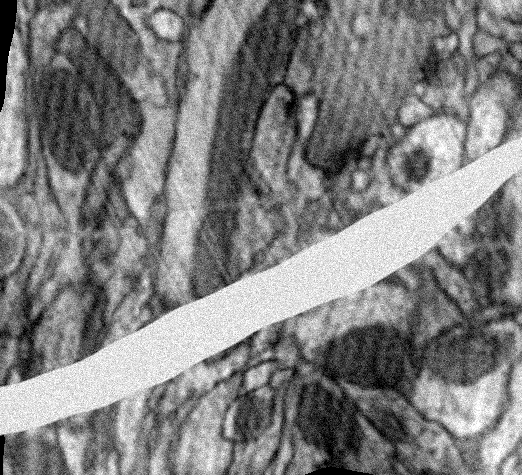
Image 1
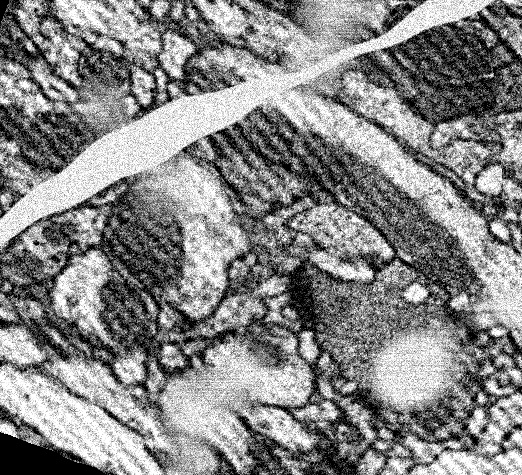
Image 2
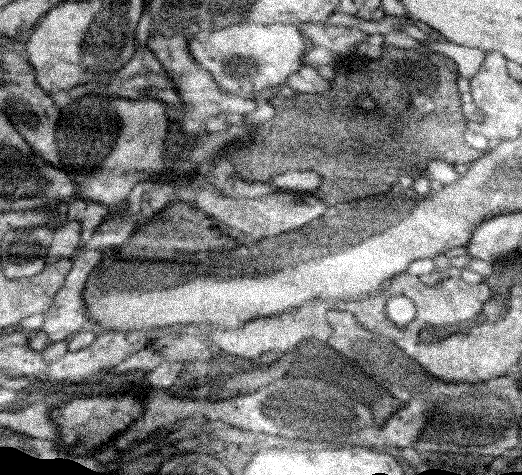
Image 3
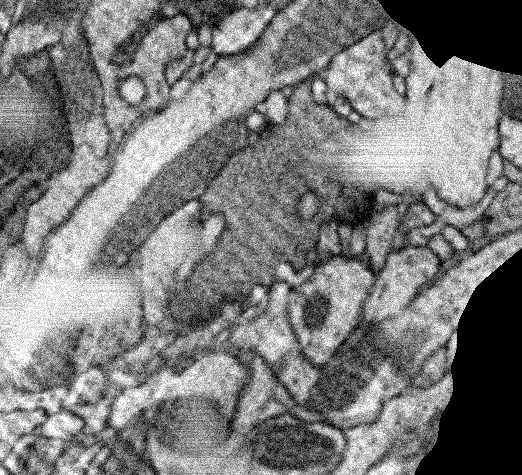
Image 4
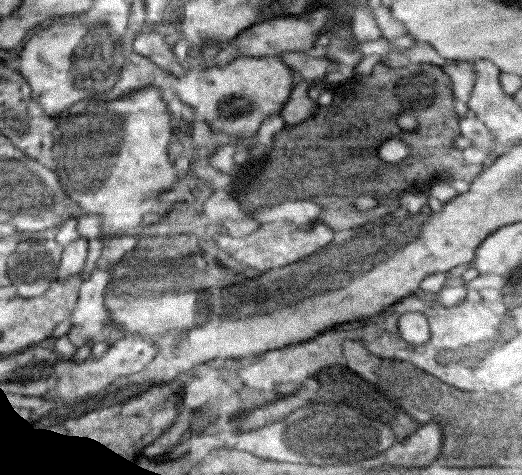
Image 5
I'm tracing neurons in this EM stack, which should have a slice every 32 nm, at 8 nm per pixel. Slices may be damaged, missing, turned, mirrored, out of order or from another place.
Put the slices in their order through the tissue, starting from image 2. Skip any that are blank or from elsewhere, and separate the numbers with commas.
2, 5, 1, 3, 4

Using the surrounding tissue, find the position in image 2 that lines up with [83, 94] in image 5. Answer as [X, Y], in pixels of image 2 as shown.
[124, 282]

